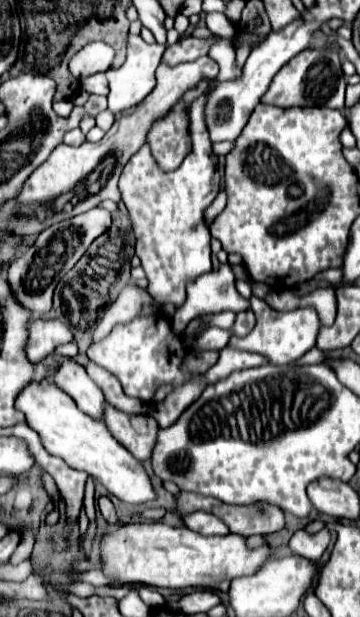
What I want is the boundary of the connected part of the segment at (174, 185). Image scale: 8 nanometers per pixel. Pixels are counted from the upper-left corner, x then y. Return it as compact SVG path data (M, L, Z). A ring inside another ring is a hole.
M205 95L199 97L197 101L191 103L189 109L189 133L193 139L193 149L185 157L185 161L175 169L175 171L161 171L155 163L155 159L149 153L149 147L141 147L129 163L123 167L123 173L119 177L119 191L121 191L121 201L127 205L127 211L133 221L133 233L135 233L135 255L141 259L141 267L145 271L145 277L149 281L147 291L153 295L157 303L173 303L179 307L185 303L185 287L189 279L197 279L197 275L203 275L205 271L211 271L211 235L209 227L203 219L203 209L213 203L213 199L219 193L219 181L221 175L217 173L217 159L211 151L211 139L203 121L203 107L205 107Z

